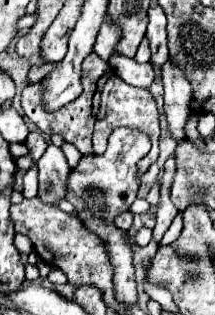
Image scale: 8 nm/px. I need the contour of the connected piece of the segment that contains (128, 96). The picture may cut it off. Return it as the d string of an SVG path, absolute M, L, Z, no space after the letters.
M111 76L109 78L109 84L105 84L103 88L103 94L101 94L101 110L97 114L97 122L95 122L95 132L93 132L93 142L95 142L95 154L103 154L105 152L105 144L107 144L107 138L109 138L109 132L113 132L115 128L119 126L131 126L131 128L139 128L139 130L145 130L149 136L151 136L151 142L153 142L153 148L149 152L149 156L145 160L141 160L137 164L137 180L149 170L149 166L157 160L159 156L159 114L157 114L157 106L155 106L155 100L153 96L149 94L149 90L145 88L135 88L135 86L129 86L125 84L119 76Z

